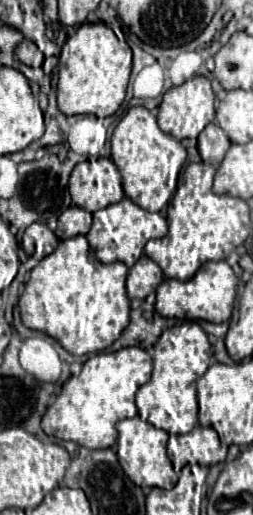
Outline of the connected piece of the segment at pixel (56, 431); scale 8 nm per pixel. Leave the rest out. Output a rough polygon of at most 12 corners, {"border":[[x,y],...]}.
{"border":[[140,347],[96,353],[62,385],[42,429],[88,449],[116,443],[152,375]]}

